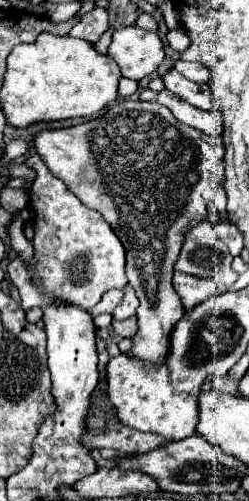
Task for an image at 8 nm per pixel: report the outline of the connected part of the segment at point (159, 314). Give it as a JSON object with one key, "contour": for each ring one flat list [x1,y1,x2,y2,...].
{"contour":[[121,100,113,104,105,114,59,130,43,130,33,136,31,148,41,156,47,168,61,178,67,188,81,198,87,206,99,210,105,220,111,224,115,234,125,246,127,252,127,278,133,286,139,308,139,330,133,336,133,348,129,354,139,356,151,364,163,362,169,350,169,332,181,320,185,308,177,298,177,292,171,286,173,264,179,256,181,244,189,226,195,226,201,218,207,218,207,206,203,200,203,190,213,182,223,182,225,174,225,144,219,136,209,136,197,128,191,128,169,112,169,108,157,102,143,100]]}

